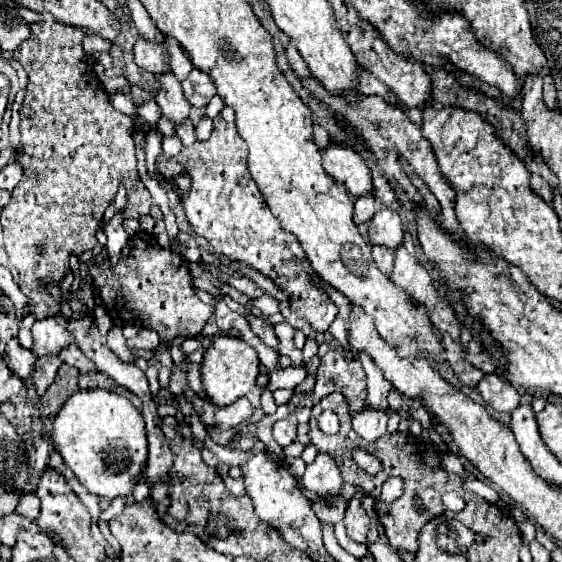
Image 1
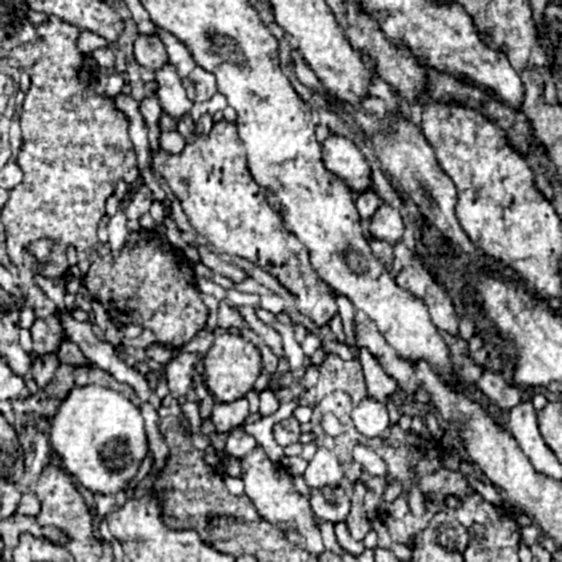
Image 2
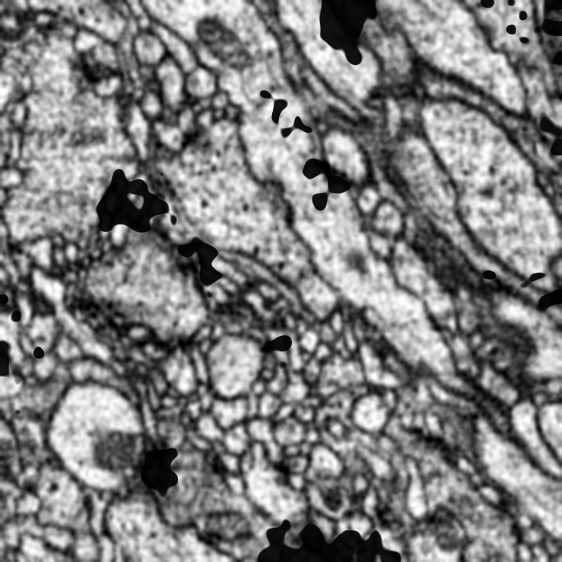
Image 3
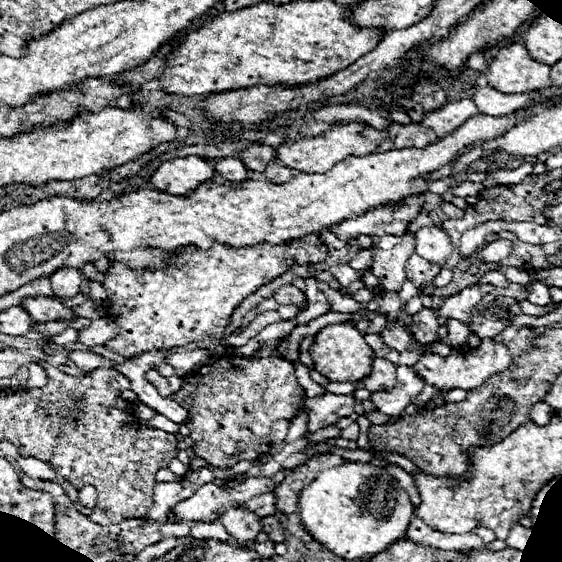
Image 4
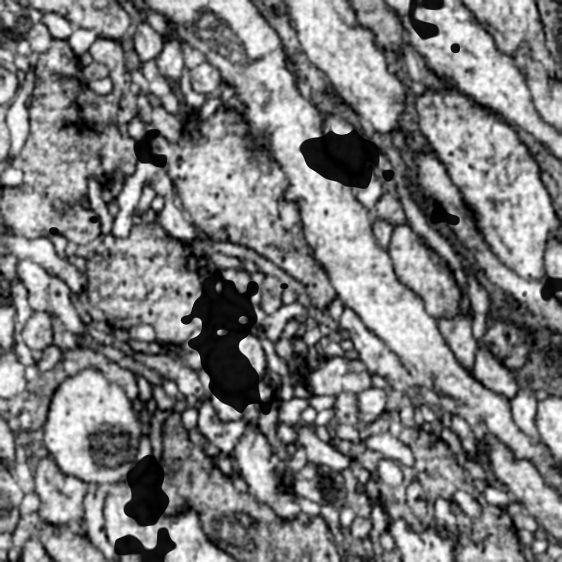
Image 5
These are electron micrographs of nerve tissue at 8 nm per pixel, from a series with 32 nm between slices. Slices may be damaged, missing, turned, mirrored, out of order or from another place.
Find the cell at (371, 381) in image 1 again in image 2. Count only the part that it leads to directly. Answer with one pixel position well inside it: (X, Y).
(379, 385)

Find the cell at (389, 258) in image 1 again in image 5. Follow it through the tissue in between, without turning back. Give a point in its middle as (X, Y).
(383, 231)

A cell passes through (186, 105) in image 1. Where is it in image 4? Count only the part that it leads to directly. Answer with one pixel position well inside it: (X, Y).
(41, 308)

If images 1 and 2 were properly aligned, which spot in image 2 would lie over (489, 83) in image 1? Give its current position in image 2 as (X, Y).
(489, 83)

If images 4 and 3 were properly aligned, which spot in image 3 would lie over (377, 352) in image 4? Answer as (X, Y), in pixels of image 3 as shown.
(249, 396)

